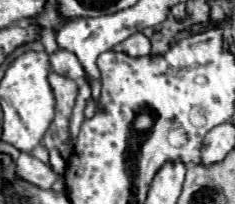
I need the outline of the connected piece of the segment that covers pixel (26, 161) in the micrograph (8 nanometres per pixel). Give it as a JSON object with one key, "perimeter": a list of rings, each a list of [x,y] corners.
{"perimeter":[[[25,152],[17,160],[17,174],[21,178],[25,178],[27,182],[33,182],[35,186],[41,186],[41,188],[51,188],[55,184],[55,180],[59,178],[51,170],[51,166],[43,164],[39,158],[25,154]]]}

